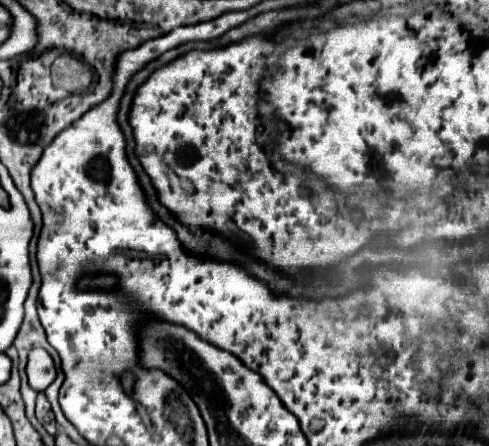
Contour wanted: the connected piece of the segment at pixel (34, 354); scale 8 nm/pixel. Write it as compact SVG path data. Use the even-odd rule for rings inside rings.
M35 348L29 352L29 362L25 370L27 370L29 386L37 392L43 392L55 380L53 358L43 348Z

